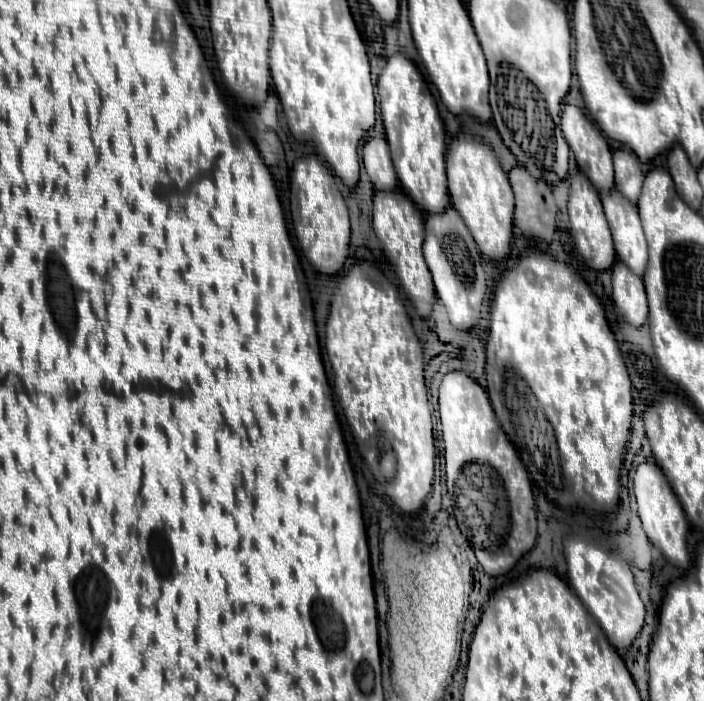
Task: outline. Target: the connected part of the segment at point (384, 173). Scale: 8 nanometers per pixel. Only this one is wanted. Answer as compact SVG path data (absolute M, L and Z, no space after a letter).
M384 137L370 139L364 145L362 161L364 161L364 169L366 169L366 173L368 173L368 177L370 177L376 191L394 191L394 189L398 189L392 159L388 155L388 143L386 143Z

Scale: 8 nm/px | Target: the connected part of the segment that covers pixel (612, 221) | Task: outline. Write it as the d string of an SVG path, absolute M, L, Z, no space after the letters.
M616 189L608 195L600 195L604 213L612 231L616 257L636 275L644 275L648 263L648 245L644 239L644 231L640 227L640 217L636 207L628 203Z

